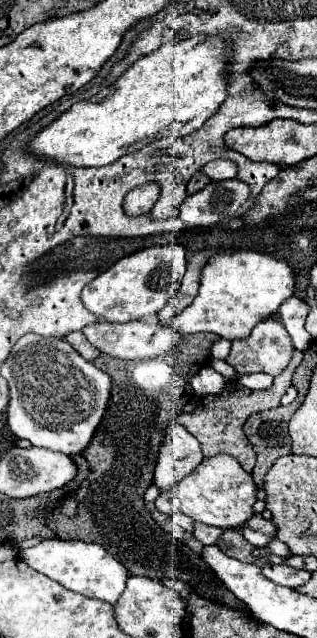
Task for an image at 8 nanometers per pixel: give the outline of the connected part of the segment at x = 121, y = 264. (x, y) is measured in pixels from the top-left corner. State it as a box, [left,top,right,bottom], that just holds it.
[82,244,186,322]

